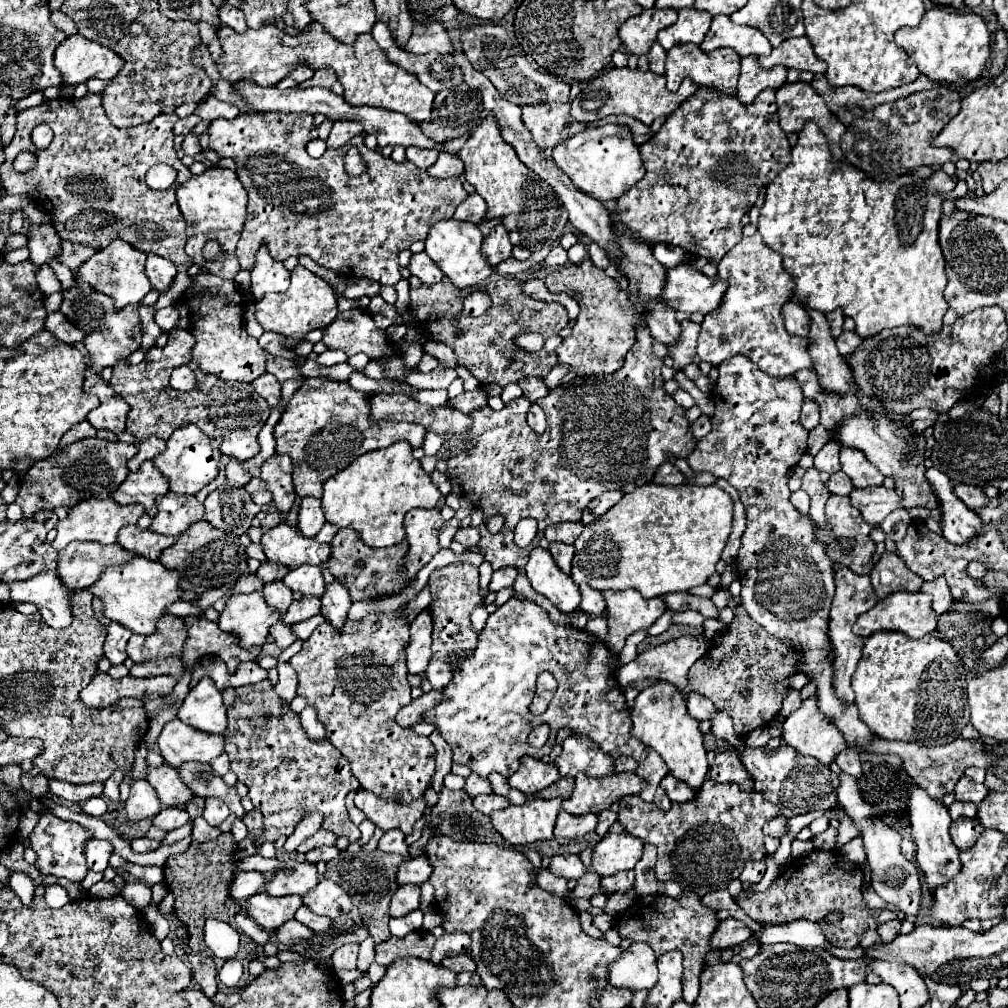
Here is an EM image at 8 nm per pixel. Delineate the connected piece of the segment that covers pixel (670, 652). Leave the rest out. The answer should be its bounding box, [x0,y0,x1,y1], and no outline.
[616,635,708,693]

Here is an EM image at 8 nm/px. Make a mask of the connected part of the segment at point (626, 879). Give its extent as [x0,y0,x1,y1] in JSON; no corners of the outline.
[602,871,634,893]

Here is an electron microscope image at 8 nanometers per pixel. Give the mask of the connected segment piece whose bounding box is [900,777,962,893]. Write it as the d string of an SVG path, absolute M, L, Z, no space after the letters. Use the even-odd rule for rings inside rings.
M900 777L902 781L906 781L908 789L910 789L910 825L912 825L912 837L916 843L916 865L918 869L924 873L926 885L930 889L930 893L934 893L934 889L938 889L940 885L946 885L946 881L950 881L954 875L960 873L962 863L960 863L960 851L952 845L948 827L952 823L948 809L934 801L932 797L928 797L928 793L916 785L910 783L908 777Z

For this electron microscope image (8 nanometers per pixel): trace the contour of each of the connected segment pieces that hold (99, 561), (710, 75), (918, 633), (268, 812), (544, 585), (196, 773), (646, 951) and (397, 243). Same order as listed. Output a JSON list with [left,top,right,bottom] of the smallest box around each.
[[58,543,134,591],[666,45,740,95],[854,591,936,639],[222,681,360,847],[526,547,580,613],[176,763,244,819],[608,943,658,989],[208,113,468,285]]

